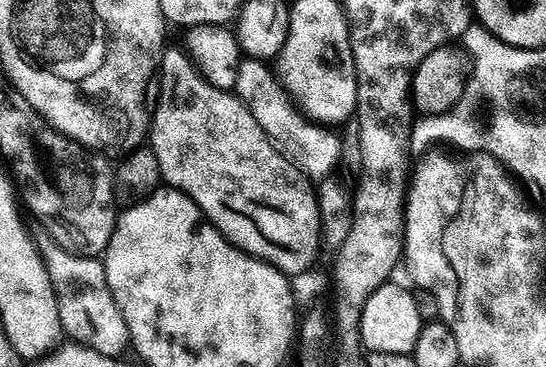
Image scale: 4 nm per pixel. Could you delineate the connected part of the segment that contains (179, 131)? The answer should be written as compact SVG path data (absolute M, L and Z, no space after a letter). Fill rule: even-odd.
M169 45L161 52L159 83L160 79L161 92L157 95L157 107L155 103L151 111L147 143L153 148L155 157L159 157L162 180L191 197L228 243L231 243L231 237L224 233L227 231L227 209L257 213L261 229L267 229L263 223L267 223L265 215L269 215L269 211L263 213L261 207L249 205L247 185L255 187L253 191L257 191L259 185L283 187L283 193L287 195L277 201L277 205L299 205L299 213L305 213L305 243L299 243L293 229L293 241L287 241L291 253L285 253L281 261L275 261L273 268L290 277L303 273L303 265L312 268L319 258L313 245L323 245L321 239L315 239L321 237L321 218L314 184L276 151L272 140L265 135L244 101L238 99L233 91L224 91L208 83L184 50L177 48L176 51L173 45ZM303 247L305 257L299 253Z

